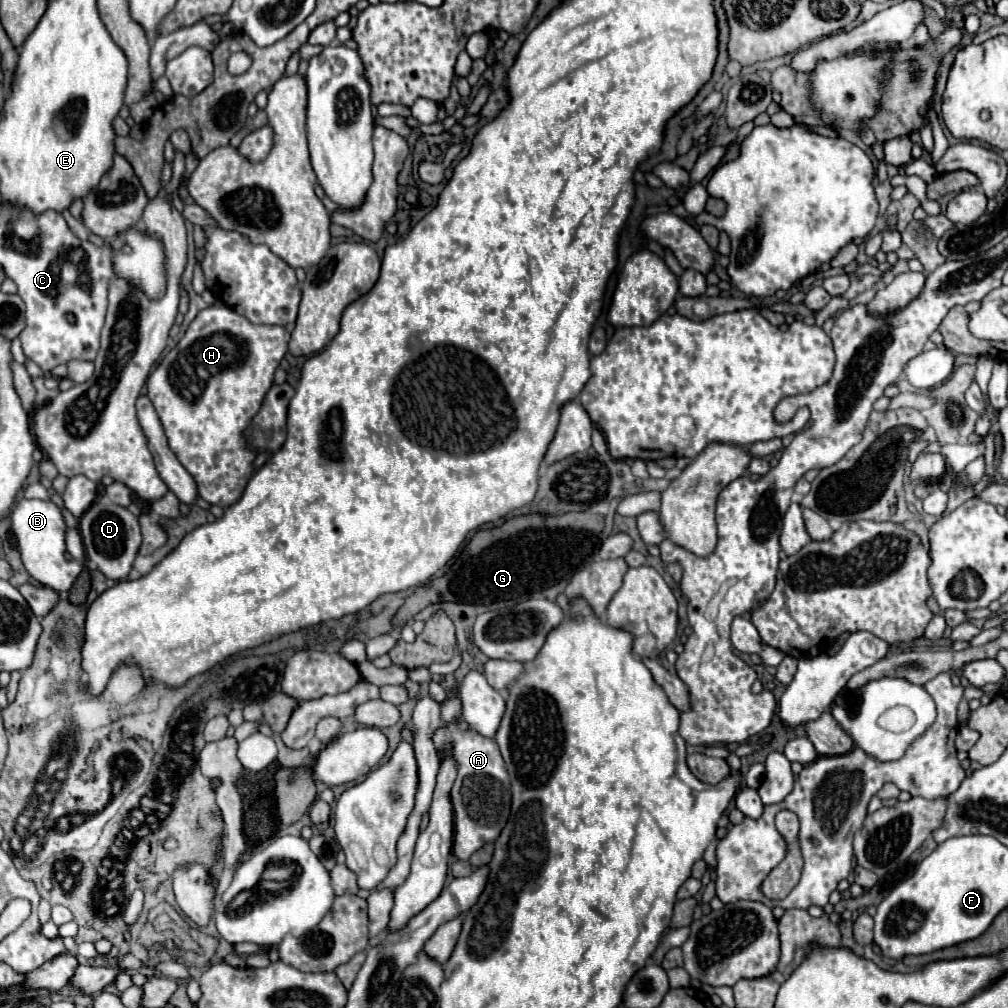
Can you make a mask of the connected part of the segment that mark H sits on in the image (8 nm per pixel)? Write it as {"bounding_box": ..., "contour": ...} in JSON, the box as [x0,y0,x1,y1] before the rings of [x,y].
{"bounding_box":[147,304,289,508],"contour":[[[213,304],[197,314],[179,344],[167,352],[167,356],[147,378],[147,396],[159,414],[165,436],[169,440],[169,448],[175,452],[185,470],[195,478],[199,496],[209,504],[217,504],[221,508],[235,504],[255,472],[255,452],[245,446],[243,430],[259,412],[265,392],[273,384],[273,374],[287,352],[287,342],[289,332],[283,326],[253,324],[233,308]]]}

